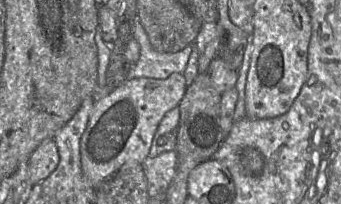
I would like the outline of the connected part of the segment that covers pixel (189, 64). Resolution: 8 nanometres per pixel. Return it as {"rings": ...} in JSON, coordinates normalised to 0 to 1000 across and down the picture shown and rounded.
{"rings":[[[408,103],[396,113],[390,181],[408,211],[411,275],[399,309],[378,324],[370,387],[484,387],[522,353],[537,358],[548,426],[581,368],[581,250],[569,221],[510,260],[466,255],[446,230]]]}

